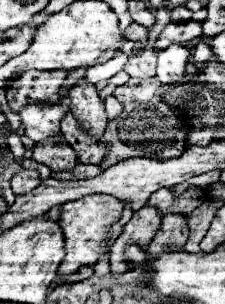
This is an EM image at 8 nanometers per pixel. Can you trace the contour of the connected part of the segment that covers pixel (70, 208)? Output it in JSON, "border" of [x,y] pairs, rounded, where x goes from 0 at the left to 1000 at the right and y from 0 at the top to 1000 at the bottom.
{"border":[[[391,641],[391,648],[364,648],[356,661],[311,661],[276,674],[258,734],[267,734],[267,753],[284,760],[293,845],[267,865],[267,905],[338,898],[373,872],[427,872],[480,832],[480,806],[462,793],[480,786],[489,747],[516,727],[533,727],[542,694],[551,694],[551,668],[533,668],[498,641]]]}

